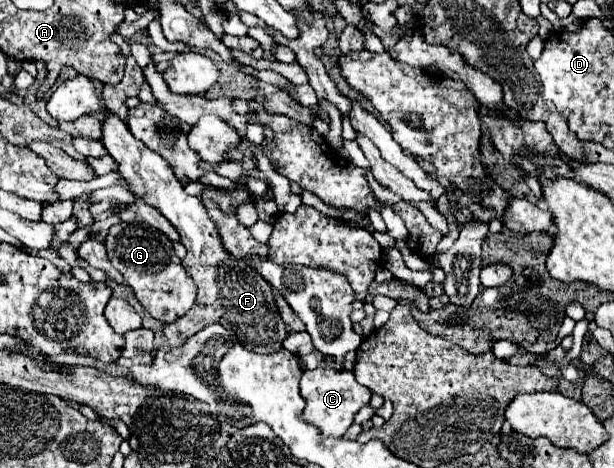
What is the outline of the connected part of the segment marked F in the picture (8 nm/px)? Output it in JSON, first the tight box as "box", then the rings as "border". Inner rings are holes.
{"box":[103,111,289,355],"border":[[[109,111],[105,113],[103,121],[103,145],[117,163],[117,171],[125,179],[127,189],[135,197],[141,197],[147,205],[157,207],[157,211],[179,231],[181,243],[187,249],[181,265],[197,285],[197,301],[183,317],[165,325],[163,333],[169,345],[181,347],[203,327],[221,323],[249,351],[261,355],[279,351],[289,333],[277,311],[273,289],[269,289],[269,283],[261,281],[261,277],[257,277],[257,273],[253,273],[253,269],[243,259],[235,259],[229,251],[225,251],[225,247],[221,245],[219,229],[207,215],[203,201],[199,197],[187,195],[183,183],[175,177],[169,163],[157,157],[157,153],[153,153],[145,145],[141,145],[141,141],[137,141],[129,133],[125,121],[119,121]],[[211,279],[215,279],[215,285],[211,285]]]}

